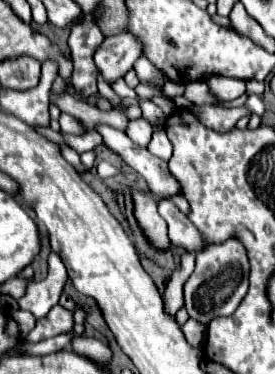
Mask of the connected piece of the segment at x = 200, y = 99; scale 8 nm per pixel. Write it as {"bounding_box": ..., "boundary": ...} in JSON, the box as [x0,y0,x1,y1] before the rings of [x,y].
{"bounding_box":[183,81,218,105],"boundary":[[[195,81],[186,85],[183,96],[193,105],[216,104],[218,101],[210,93],[205,81]]]}

